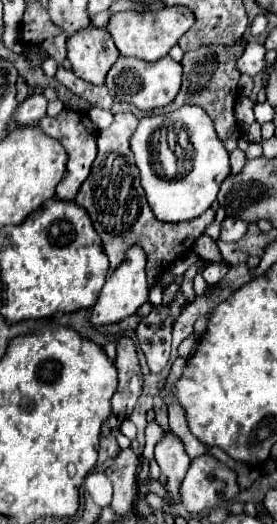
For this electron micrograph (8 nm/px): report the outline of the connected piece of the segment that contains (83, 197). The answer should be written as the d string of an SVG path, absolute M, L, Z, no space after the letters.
M123 111L115 115L113 125L99 131L97 135L99 153L97 153L97 159L93 161L89 177L83 181L75 197L75 203L89 213L95 231L103 239L103 249L111 261L111 269L117 269L125 261L125 253L129 247L133 245L143 247L147 255L147 283L149 283L149 289L153 289L159 277L163 275L163 271L177 257L191 251L195 243L195 235L199 239L199 235L207 229L207 225L211 225L215 211L207 209L201 217L197 217L197 225L195 221L183 221L177 225L157 221L157 217L147 205L145 191L139 183L137 165L135 165L135 159L129 147L129 137L133 135L135 127L137 127L137 117L129 111Z

